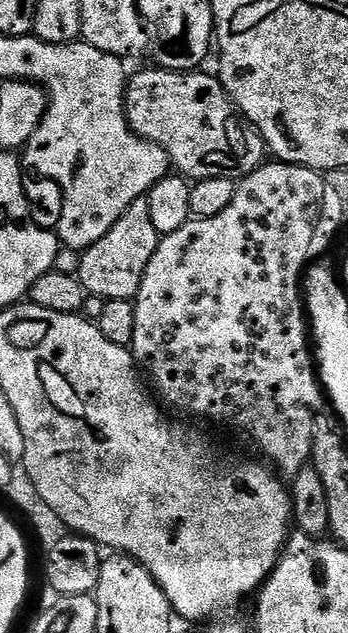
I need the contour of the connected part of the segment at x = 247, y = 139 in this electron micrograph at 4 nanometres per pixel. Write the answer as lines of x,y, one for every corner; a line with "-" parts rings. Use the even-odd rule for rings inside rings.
151,68
129,76
124,114
136,136
166,151
177,174
193,182
223,177
246,179
265,164
266,146
260,132
234,111
219,76
211,77
205,71

